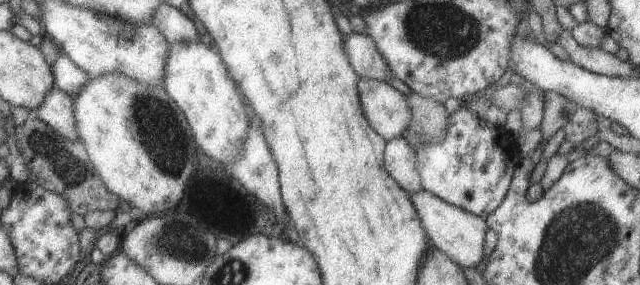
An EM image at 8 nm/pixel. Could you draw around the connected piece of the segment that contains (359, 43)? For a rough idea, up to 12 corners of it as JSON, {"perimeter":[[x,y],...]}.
{"perimeter":[[342,35],[344,50],[358,77],[390,82],[386,60],[372,38]]}

